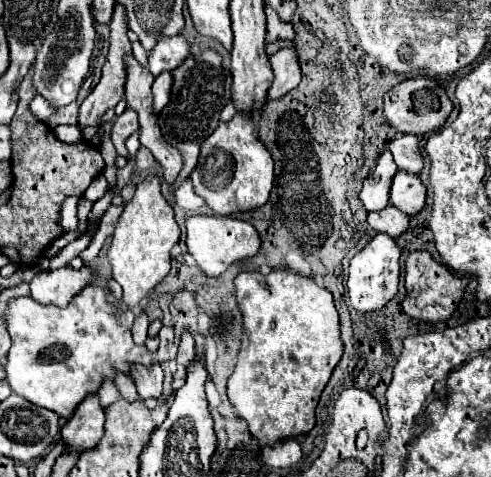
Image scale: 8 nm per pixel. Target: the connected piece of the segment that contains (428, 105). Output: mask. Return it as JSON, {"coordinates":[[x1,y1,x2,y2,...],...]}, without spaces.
{"coordinates":[[416,77,408,79,404,83,398,83,384,95,384,117,402,135,426,135,432,133,438,125,444,125,452,111,452,101,446,97,446,91,442,85,428,77]]}

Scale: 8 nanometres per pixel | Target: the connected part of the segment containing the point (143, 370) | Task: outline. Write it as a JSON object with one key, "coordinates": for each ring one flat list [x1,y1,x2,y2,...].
{"coordinates":[[154,363,152,367,142,367,142,365,134,365,132,369,132,381,136,385,136,391,142,399,148,397,160,397,162,393,162,383,164,383,164,371,158,363]]}

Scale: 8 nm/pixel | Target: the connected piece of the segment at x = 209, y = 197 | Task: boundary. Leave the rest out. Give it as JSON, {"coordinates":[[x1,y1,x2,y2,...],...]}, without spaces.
{"coordinates":[[238,111,230,121,222,121,216,131,202,143,198,165,194,167,190,179,194,191,206,201,206,205,218,215,232,215,242,211,252,211,268,201,274,183,274,161,264,141,256,135,256,125,252,115]]}

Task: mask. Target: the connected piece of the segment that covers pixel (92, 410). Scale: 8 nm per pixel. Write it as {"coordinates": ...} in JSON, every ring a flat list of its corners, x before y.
{"coordinates":[[96,393,88,395,74,411,72,419,62,427,62,439,68,443,68,451,86,451,94,447,104,435,104,409]]}

